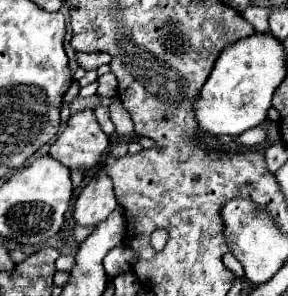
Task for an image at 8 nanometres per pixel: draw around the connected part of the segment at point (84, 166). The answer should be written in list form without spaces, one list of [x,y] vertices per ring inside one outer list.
[[[90,108],[70,116],[64,132],[52,142],[50,156],[66,162],[70,170],[90,172],[98,166],[108,148],[108,136],[102,132]]]

